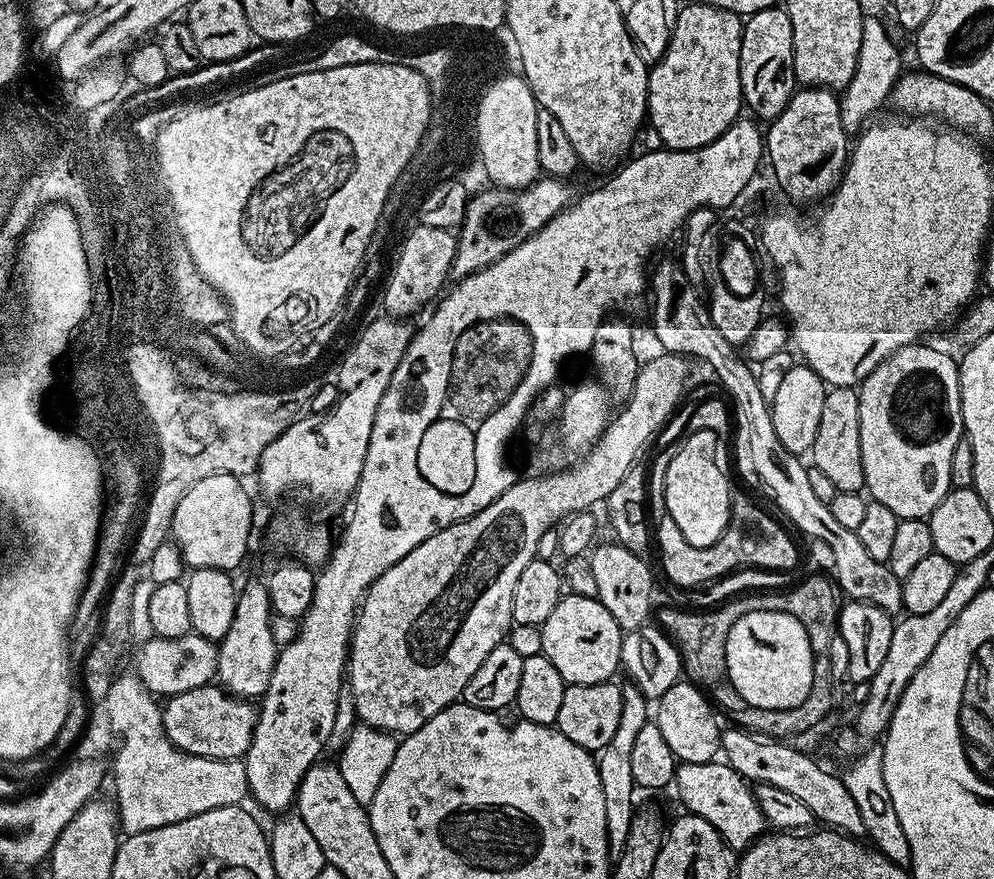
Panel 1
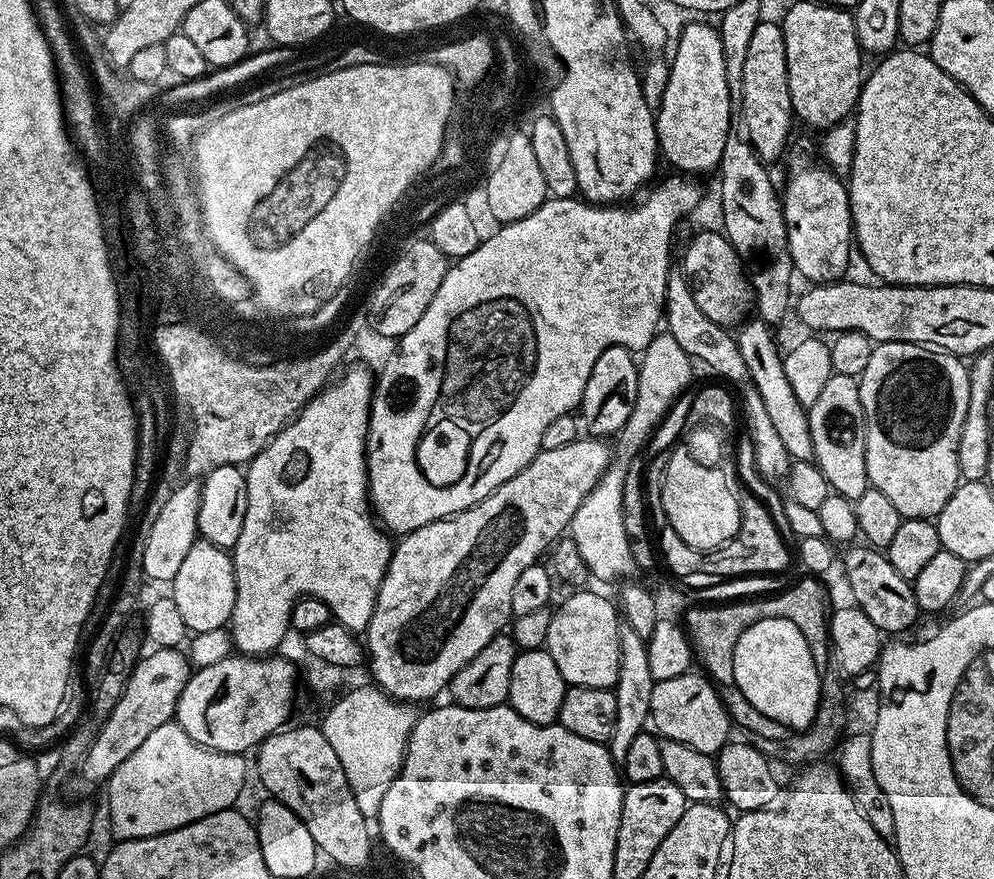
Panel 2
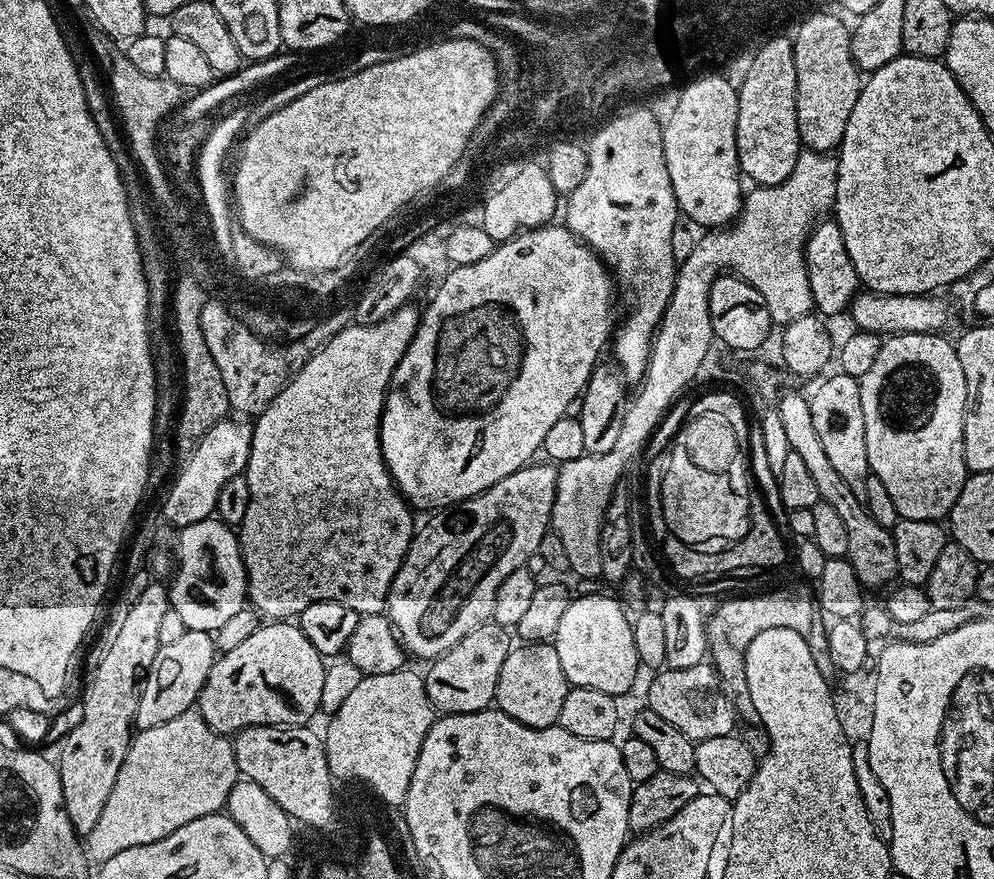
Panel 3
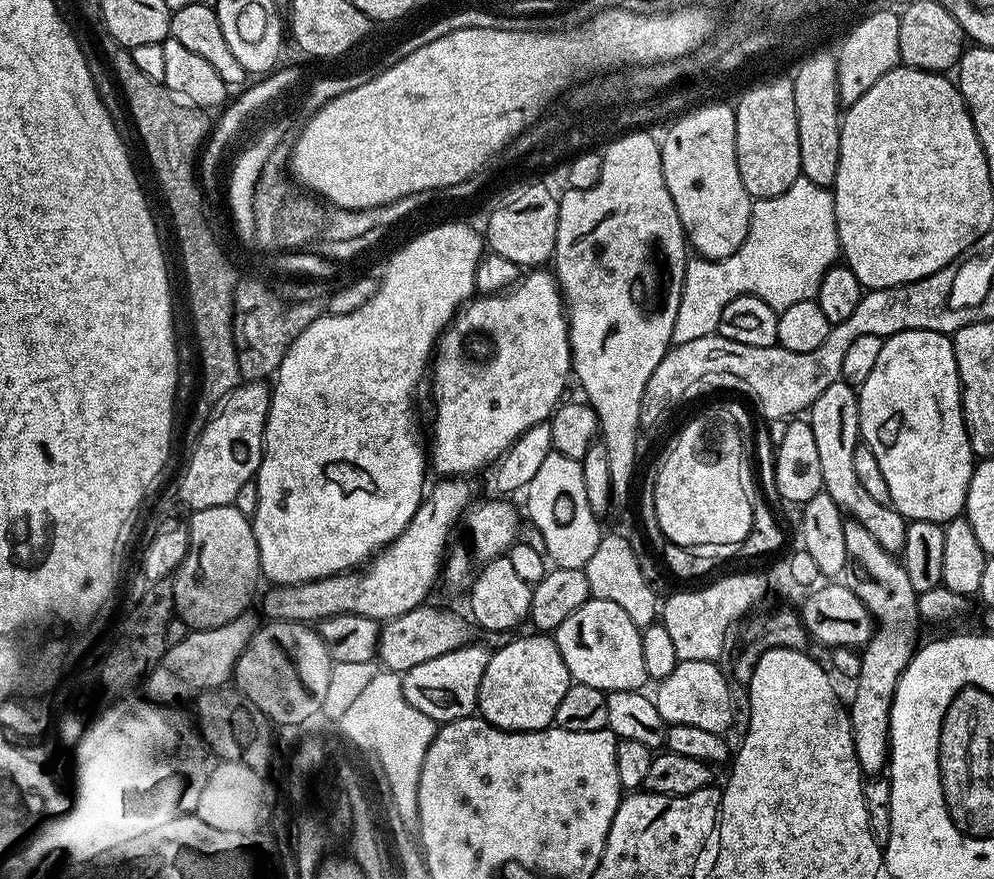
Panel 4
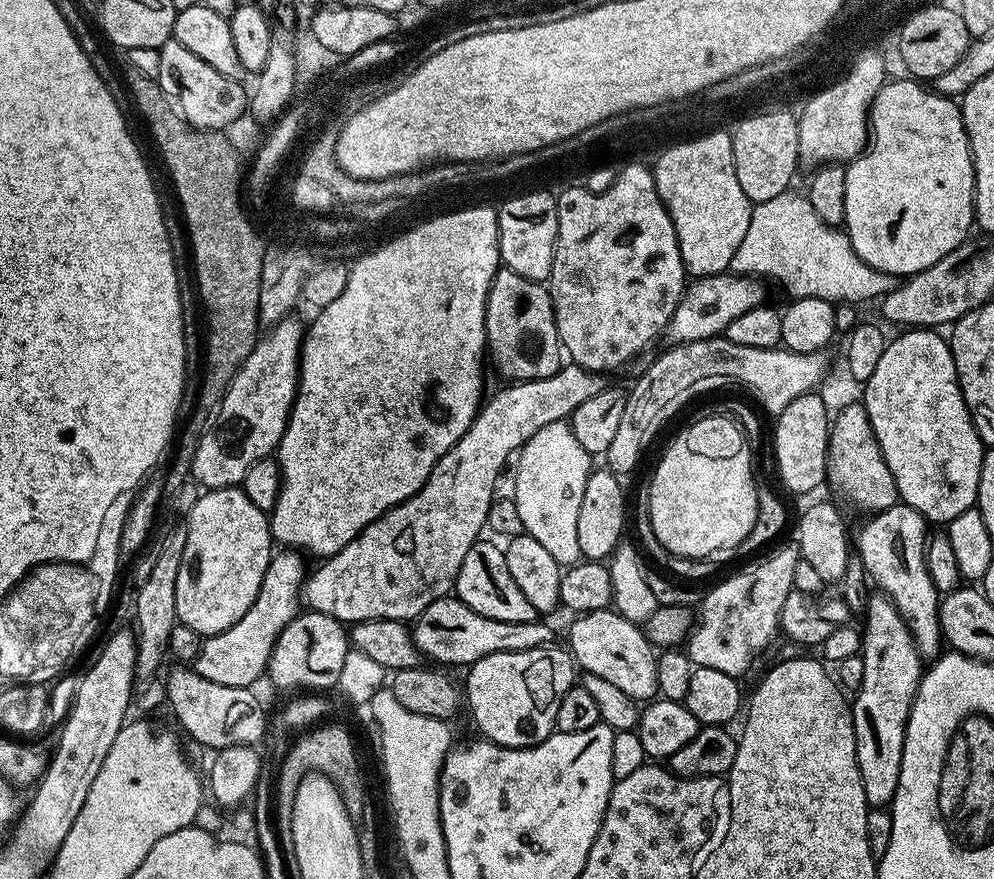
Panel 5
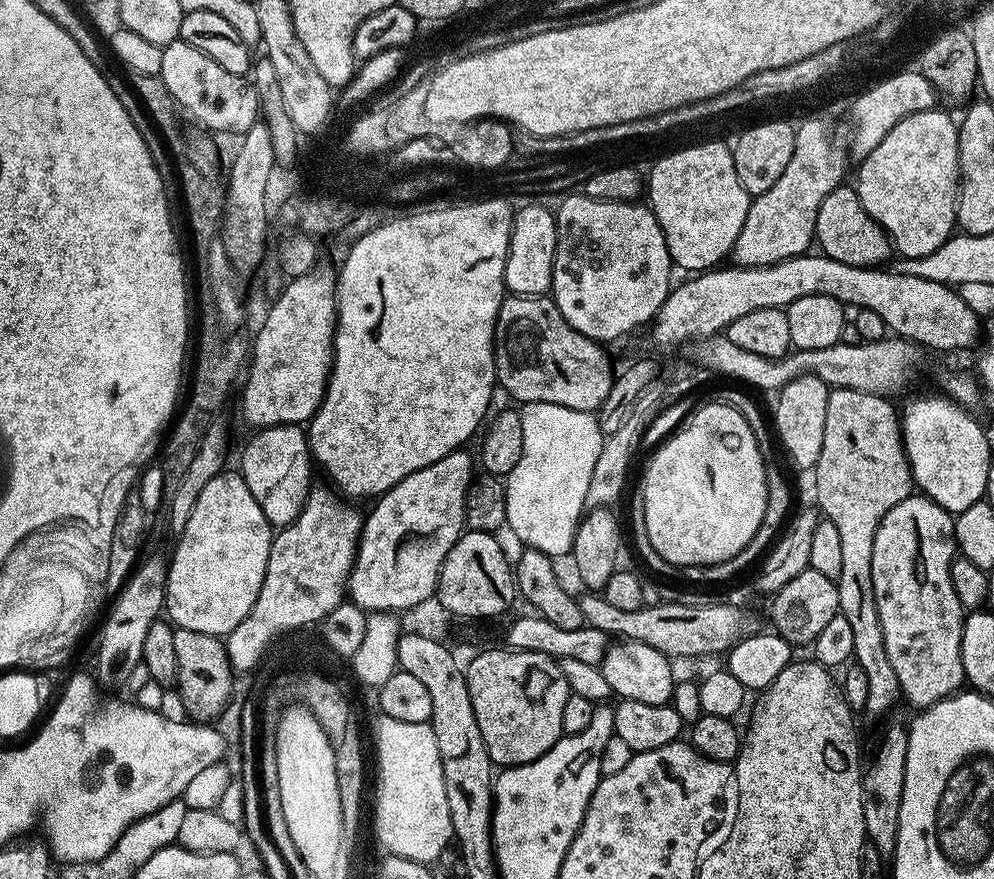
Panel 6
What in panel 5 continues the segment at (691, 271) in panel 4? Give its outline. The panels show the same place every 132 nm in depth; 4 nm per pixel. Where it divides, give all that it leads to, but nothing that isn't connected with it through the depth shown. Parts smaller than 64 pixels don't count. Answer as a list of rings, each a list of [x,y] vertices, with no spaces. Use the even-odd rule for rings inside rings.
[[[787,190],[770,202],[752,205],[750,230],[732,259],[731,271],[737,276],[777,280],[792,298],[822,298],[833,304],[859,304],[878,300],[893,292],[899,277],[874,270],[858,258],[847,233],[823,222],[810,206],[807,195]]]

